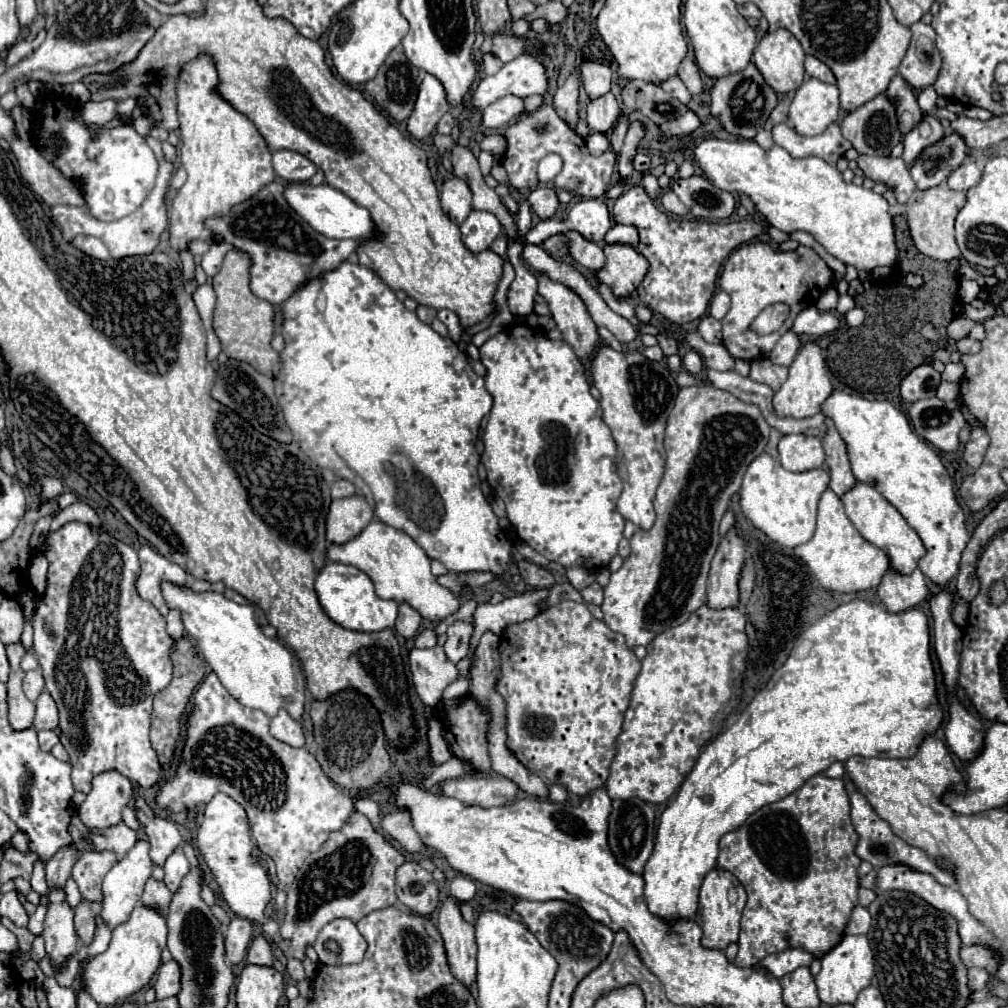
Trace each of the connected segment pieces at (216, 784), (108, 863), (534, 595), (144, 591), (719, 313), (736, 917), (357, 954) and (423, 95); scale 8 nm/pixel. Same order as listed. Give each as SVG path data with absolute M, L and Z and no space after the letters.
M210 673L194 693L194 707L186 721L186 741L180 765L174 777L158 787L156 805L164 807L168 813L180 813L206 805L218 791L230 795L248 813L252 837L260 851L274 861L280 887L288 887L302 863L328 841L332 831L342 829L344 821L354 811L354 801L346 791L334 787L334 783L322 775L318 761L304 747L294 749L274 739L268 733L268 725L270 717L266 713L242 705L224 689L216 673Z
M112 851L82 853L72 869L72 879L78 883L78 889L86 901L102 903L102 879L116 861L118 857Z
M536 589L536 591L528 591L528 593L522 593L522 595L508 597L500 603L496 603L496 605L482 603L474 613L476 627L474 627L474 635L472 635L474 643L470 643L470 653L472 653L472 647L476 647L478 639L486 631L490 631L494 635L502 635L502 631L506 627L532 619L540 611L538 601L546 599L546 595L548 595L546 589Z
M148 545L138 551L138 557L142 565L142 573L138 577L138 593L142 599L154 603L154 607L158 607L158 611L164 615L164 611L168 613L168 607L166 601L162 599L162 589L160 589L162 579L184 585L186 573L182 567L178 567L176 563L172 563L170 559L166 559Z
M720 291L720 293L712 299L712 303L710 303L710 315L712 315L714 319L722 319L722 317L728 313L728 309L730 309L730 295L724 293L724 291Z
M712 869L706 875L706 879L702 881L698 919L696 919L696 923L702 927L702 933L704 933L702 935L702 947L724 951L730 943L736 943L744 905L746 905L746 891L738 883L738 879L730 871Z
M350 919L330 921L316 939L316 953L324 965L348 965L360 963L366 953L366 939Z
M426 73L418 91L418 99L414 105L412 115L408 117L408 133L414 139L426 139L442 119L442 115L450 109L450 103L446 99L446 91L442 83Z

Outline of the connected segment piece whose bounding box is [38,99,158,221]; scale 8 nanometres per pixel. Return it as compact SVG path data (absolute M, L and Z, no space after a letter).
M48 99L42 111L38 133L44 137L64 137L62 153L54 161L54 167L58 167L72 181L82 179L90 215L98 221L116 221L134 213L154 187L158 161L152 149L146 145L144 137L138 135L132 125L120 125L114 129L98 131L94 135L78 117L78 111L72 105L68 105L64 99Z

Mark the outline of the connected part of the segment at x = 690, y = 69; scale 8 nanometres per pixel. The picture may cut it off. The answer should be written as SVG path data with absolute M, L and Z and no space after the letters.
M684 59L678 67L678 77L684 81L684 85L688 87L688 91L692 95L698 95L704 91L702 87L702 79L700 79L700 69L692 59Z

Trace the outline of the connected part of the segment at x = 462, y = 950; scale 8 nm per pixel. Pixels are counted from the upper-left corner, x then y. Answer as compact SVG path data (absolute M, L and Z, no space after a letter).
M452 897L446 899L440 909L438 931L444 939L444 949L452 975L470 989L476 983L474 927L462 919L460 907Z

